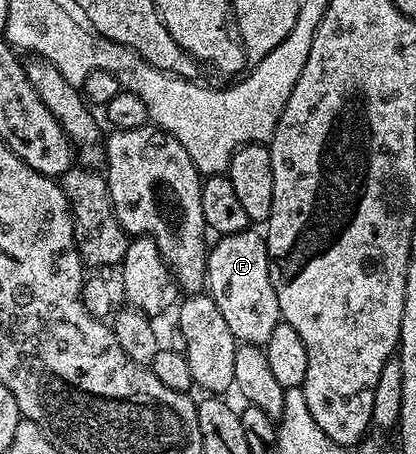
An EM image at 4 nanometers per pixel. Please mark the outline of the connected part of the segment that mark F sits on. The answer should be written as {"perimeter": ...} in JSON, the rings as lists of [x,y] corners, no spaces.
{"perimeter":[[[255,228],[241,232],[224,234],[214,239],[207,252],[207,285],[206,293],[210,294],[213,304],[221,311],[225,324],[229,324],[229,332],[233,332],[236,343],[249,346],[263,346],[269,340],[273,328],[280,322],[277,292],[273,292],[273,284],[269,276],[269,256],[267,255],[267,239]]]}

